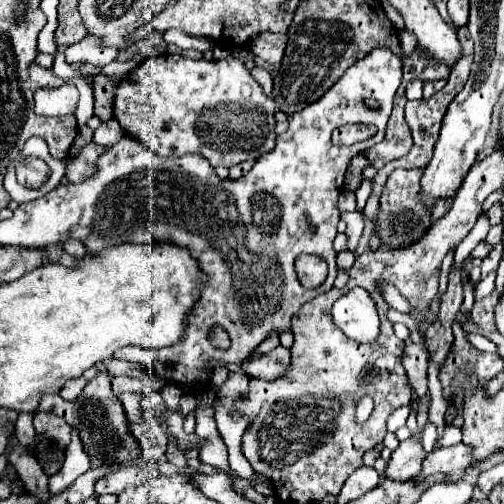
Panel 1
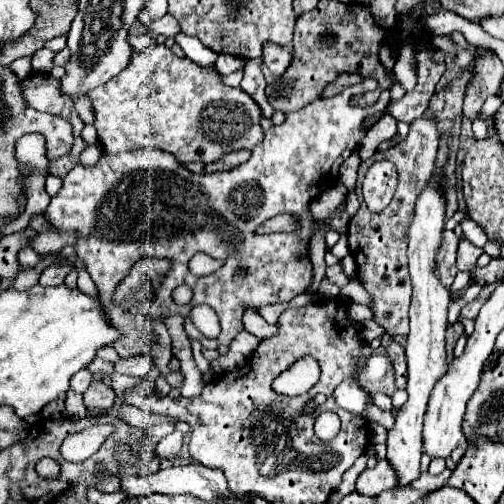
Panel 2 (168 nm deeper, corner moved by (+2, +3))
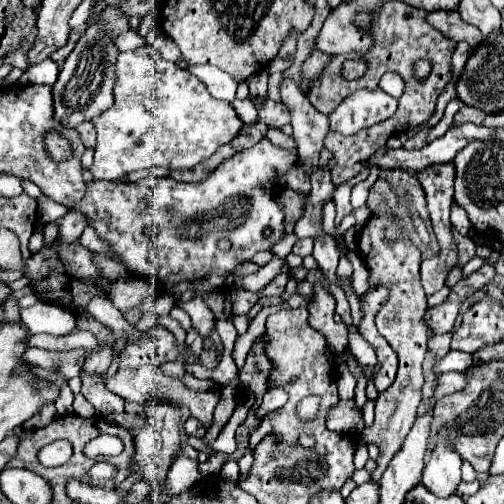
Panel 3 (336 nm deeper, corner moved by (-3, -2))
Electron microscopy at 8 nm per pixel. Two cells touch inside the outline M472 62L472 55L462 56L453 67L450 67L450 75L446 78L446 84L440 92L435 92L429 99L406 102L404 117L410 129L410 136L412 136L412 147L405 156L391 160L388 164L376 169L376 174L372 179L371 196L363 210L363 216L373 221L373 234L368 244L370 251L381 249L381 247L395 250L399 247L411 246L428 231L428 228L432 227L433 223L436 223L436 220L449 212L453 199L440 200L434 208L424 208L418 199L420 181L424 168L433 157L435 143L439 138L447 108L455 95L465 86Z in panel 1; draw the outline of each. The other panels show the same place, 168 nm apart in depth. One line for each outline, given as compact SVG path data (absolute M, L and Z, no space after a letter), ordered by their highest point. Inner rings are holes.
M462 56L457 63L450 67L450 75L446 78L446 84L441 88L440 92L435 92L433 96L429 99L420 99L415 101L407 101L404 108L404 117L406 124L410 129L410 136L412 136L412 147L409 149L408 154L403 157L396 158L391 160L388 164L385 164L381 168L376 169L376 174L373 180L373 187L371 188L371 196L367 200L367 205L363 210L363 216L365 218L371 218L373 221L373 234L371 234L371 240L369 240L369 249L370 251L381 249L384 247L380 236L378 236L378 213L380 212L380 197L381 191L384 188L385 182L393 170L396 169L424 169L431 161L431 158L434 154L435 143L437 142L440 134L440 129L442 121L447 113L447 108L455 95L462 90L462 87L465 86L467 77L469 77L471 63L473 62L473 56Z
M396 169L390 172L381 191L378 213L378 236L384 247L395 250L399 247L411 246L428 231L428 228L432 227L433 223L436 223L436 220L449 212L453 199L440 200L430 209L424 208L421 204L418 196L423 171L424 169Z

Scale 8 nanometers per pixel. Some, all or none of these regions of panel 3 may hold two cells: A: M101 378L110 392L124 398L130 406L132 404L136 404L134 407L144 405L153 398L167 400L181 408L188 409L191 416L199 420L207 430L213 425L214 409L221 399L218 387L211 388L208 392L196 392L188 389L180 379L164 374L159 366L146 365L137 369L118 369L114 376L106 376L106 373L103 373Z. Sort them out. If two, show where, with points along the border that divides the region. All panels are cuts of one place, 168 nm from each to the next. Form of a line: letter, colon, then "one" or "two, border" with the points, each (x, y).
A: one

